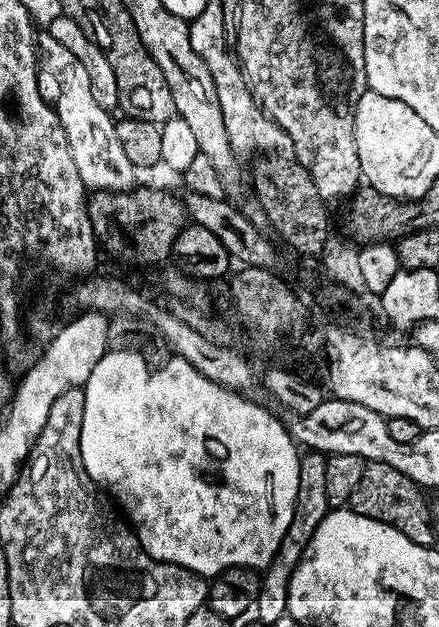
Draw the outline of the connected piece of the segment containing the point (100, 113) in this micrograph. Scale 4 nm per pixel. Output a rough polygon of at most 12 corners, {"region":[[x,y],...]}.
{"region":[[38,40],[38,90],[58,114],[85,189],[127,192],[138,169],[86,66]]}

